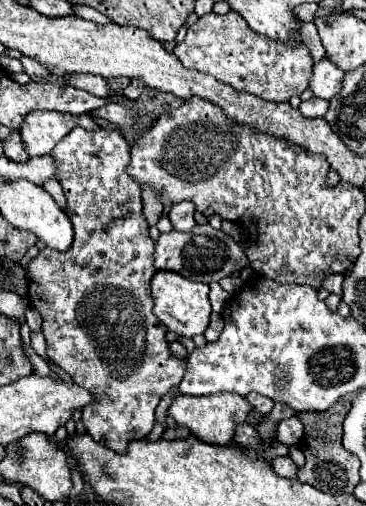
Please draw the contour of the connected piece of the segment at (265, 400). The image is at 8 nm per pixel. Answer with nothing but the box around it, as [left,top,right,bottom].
[246,393,274,417]

